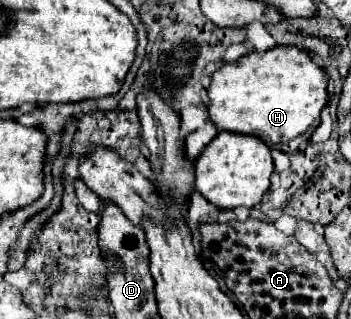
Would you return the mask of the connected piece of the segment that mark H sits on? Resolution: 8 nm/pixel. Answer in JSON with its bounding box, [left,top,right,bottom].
[208,45,326,145]

